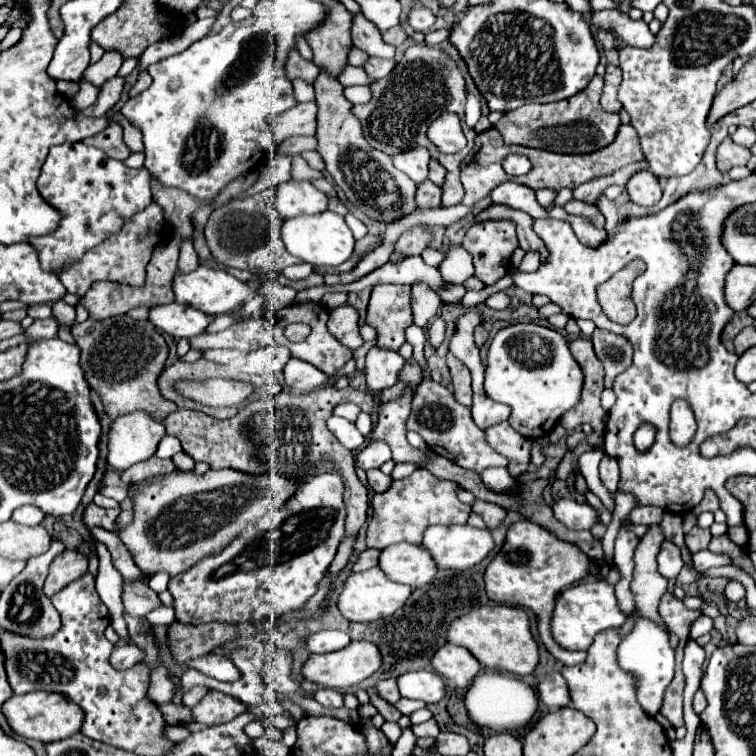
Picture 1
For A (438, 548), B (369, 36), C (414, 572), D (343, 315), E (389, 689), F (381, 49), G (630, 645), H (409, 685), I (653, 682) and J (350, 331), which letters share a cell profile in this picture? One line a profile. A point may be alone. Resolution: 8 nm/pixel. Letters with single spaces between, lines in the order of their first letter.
A
B F
C
D J
E
G I
H

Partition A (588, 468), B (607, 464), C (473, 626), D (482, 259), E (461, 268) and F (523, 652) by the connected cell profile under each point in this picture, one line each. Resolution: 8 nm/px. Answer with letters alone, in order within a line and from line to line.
A
B
C F
D
E

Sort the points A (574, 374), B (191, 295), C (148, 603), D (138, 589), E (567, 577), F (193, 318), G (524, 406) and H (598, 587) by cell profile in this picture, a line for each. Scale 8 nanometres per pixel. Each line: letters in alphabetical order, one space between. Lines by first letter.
A G
B
C D
E
F
H

